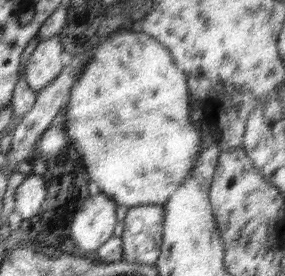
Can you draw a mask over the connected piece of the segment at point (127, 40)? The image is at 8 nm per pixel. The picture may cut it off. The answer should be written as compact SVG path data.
M116 30L108 37L102 37L98 41L98 45L94 45L90 49L88 62L80 69L78 80L74 82L69 93L69 99L66 104L66 118L64 118L65 132L74 150L81 156L91 180L98 184L101 192L104 192L118 204L121 211L138 205L160 205L166 203L166 199L174 193L178 185L186 177L190 177L190 171L194 169L199 151L201 150L202 136L200 136L200 132L196 132L196 128L191 123L192 120L189 116L191 108L187 80L185 72L174 62L170 50L145 32Z

